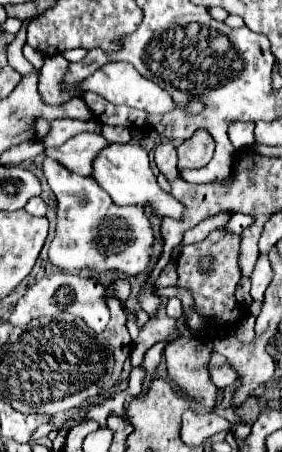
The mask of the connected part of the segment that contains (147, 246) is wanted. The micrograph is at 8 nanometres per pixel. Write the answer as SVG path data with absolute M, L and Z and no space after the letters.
M53 158L43 160L43 174L57 196L57 230L49 248L49 260L53 266L69 272L77 270L97 270L97 272L123 272L139 274L147 268L149 252L153 244L153 232L145 210L123 210L111 202L109 194L93 178L77 176L71 170L65 170Z

